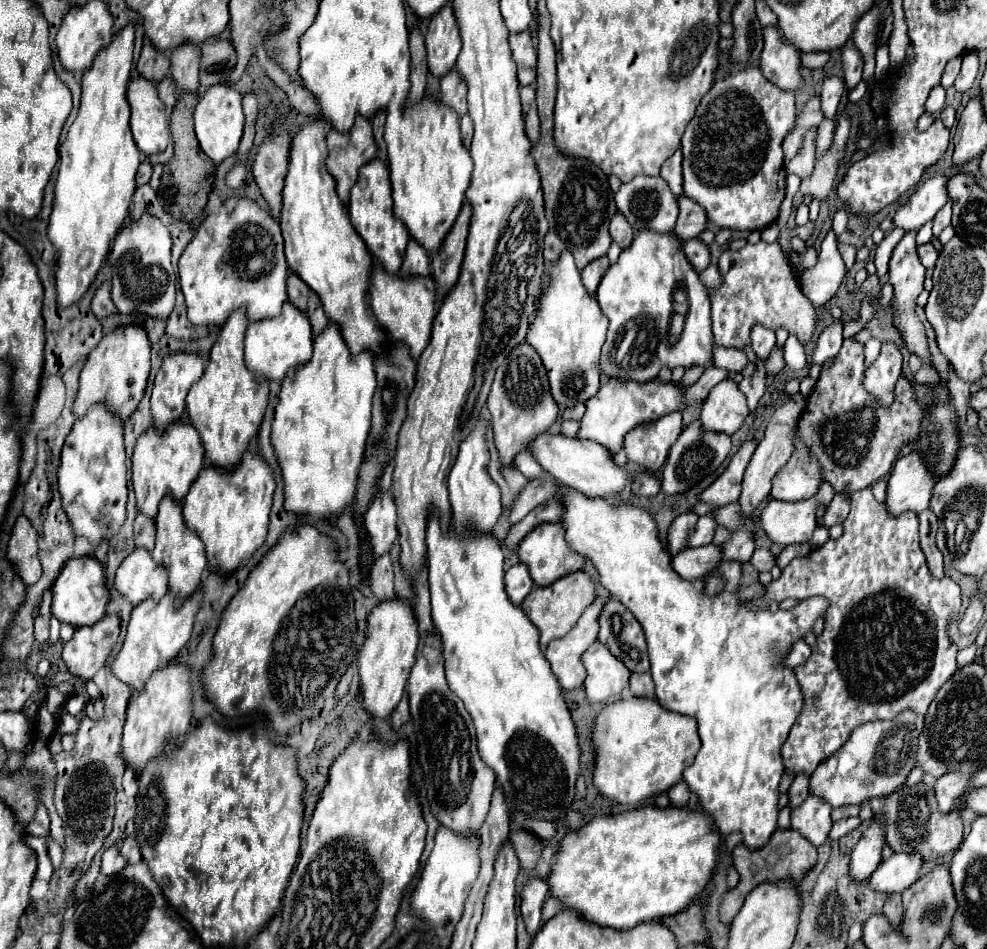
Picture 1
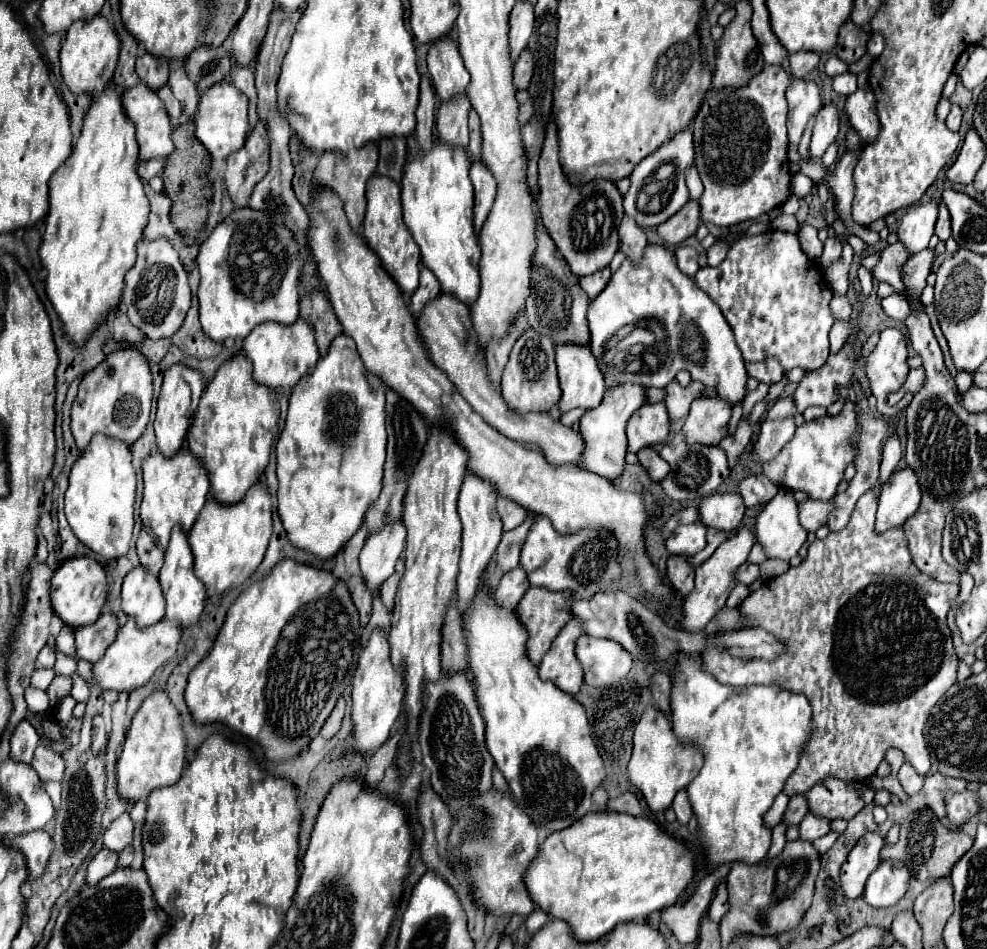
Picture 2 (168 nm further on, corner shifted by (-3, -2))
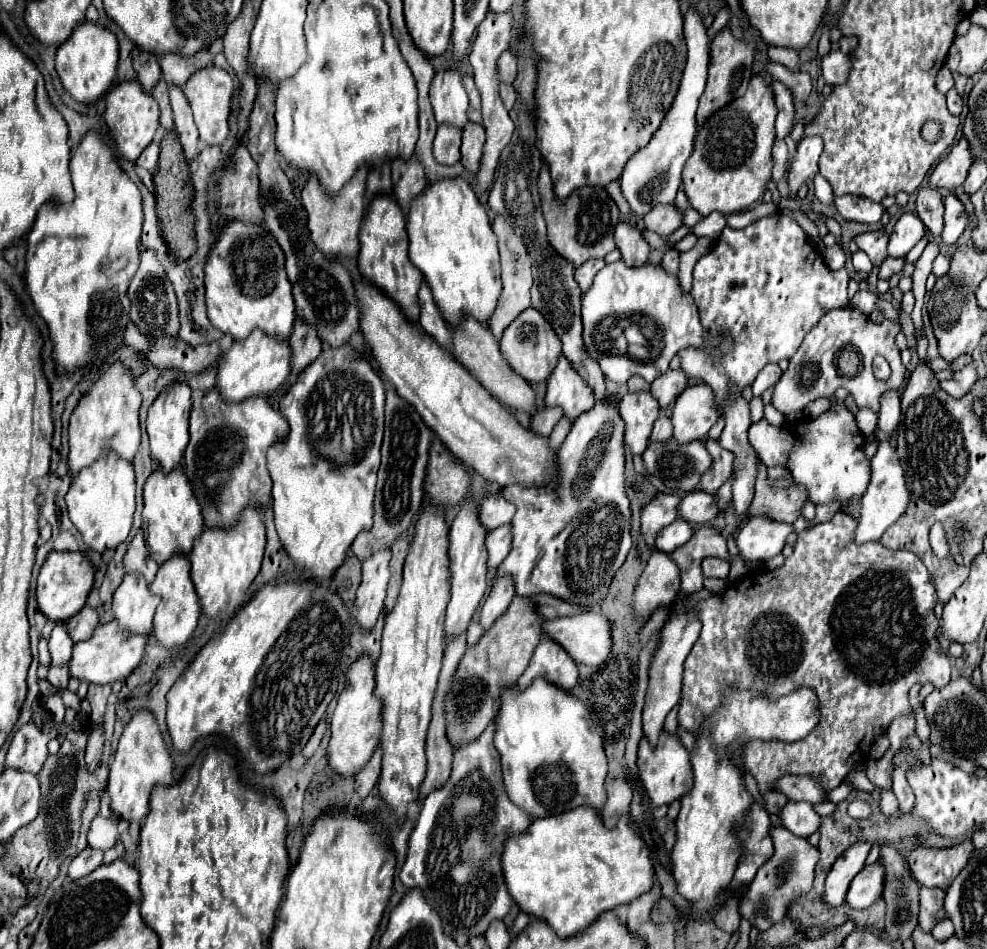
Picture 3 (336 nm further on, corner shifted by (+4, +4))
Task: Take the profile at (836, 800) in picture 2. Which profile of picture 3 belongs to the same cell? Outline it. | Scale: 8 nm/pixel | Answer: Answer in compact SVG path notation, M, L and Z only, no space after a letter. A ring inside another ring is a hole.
M784 775L784 779L776 781L776 791L784 793L788 799L792 801L806 801L806 803L818 803L822 799L826 799L824 789L808 777L800 777L800 775Z

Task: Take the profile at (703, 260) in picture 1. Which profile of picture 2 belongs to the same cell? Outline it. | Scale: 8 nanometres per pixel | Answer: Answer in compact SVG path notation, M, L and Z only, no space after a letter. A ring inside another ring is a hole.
M679 245L679 247L675 249L675 257L677 257L677 265L679 265L679 269L681 269L683 273L695 277L695 273L699 271L699 263L697 263L699 253L697 253L697 249Z

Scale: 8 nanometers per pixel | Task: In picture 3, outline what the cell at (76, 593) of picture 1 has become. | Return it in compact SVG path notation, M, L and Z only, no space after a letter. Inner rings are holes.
M50 551L50 555L46 557L46 561L40 569L40 575L38 575L38 587L36 587L38 609L48 619L52 619L56 623L64 623L72 615L76 615L76 611L80 611L80 607L84 607L92 585L94 585L94 571L92 571L92 563L88 561L86 555L68 553L68 551Z

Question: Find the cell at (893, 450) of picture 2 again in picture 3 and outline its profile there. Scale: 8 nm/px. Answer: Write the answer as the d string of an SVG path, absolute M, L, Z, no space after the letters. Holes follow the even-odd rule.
M884 391L880 397L878 427L892 433L898 427L898 419L900 419L900 397L896 391Z

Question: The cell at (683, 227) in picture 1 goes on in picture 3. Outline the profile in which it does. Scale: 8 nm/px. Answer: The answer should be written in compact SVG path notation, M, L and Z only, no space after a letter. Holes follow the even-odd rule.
M674 205L652 207L648 215L644 215L644 229L658 233L660 237L668 237L682 225L682 213Z

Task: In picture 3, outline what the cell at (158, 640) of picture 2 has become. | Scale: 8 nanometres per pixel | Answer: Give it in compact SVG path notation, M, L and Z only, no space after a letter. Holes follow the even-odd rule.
M116 619L110 621L110 623L98 625L90 639L80 641L80 643L74 645L74 655L68 663L70 675L80 679L80 681L98 683L98 685L124 681L136 669L136 665L140 663L140 659L144 655L146 641L148 639L142 637L142 635L124 635L124 631L118 629Z

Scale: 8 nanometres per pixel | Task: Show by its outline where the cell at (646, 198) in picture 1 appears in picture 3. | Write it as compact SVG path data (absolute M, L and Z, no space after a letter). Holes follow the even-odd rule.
M688 9L686 17L684 17L684 35L686 35L686 45L688 45L688 63L682 75L682 83L680 83L680 91L664 119L664 125L660 125L660 131L656 131L656 135L650 139L648 147L636 151L636 155L632 155L632 159L626 163L622 175L620 175L620 189L626 197L626 201L630 203L630 209L634 215L642 217L646 215L652 207L660 205L660 203L672 203L676 197L676 191L682 183L682 167L686 163L686 159L692 155L692 147L694 147L694 137L696 137L696 107L698 107L698 99L704 93L704 85L706 85L706 69L708 69L708 35L706 35L706 27L702 25L700 15L694 9ZM642 191L648 191L650 199L640 199Z

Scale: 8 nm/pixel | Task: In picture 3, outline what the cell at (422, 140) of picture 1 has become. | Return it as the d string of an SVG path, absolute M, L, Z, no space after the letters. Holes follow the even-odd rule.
M462 177L430 183L424 195L414 199L406 229L410 237L410 259L432 287L436 307L446 323L456 325L460 319L472 317L488 325L502 293L500 261L490 217L470 183Z

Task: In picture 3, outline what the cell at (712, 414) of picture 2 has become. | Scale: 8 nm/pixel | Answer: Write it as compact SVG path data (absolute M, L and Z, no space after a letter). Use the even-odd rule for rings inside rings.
M708 385L688 387L674 405L672 423L674 439L678 443L690 443L706 437L710 427L718 421L718 409L712 405L712 389Z

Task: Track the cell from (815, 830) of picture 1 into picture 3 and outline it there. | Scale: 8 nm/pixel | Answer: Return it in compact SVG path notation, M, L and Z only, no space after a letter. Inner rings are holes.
M790 801L788 805L782 807L780 819L782 819L782 825L788 827L794 835L808 837L814 831L818 831L822 817L808 803Z

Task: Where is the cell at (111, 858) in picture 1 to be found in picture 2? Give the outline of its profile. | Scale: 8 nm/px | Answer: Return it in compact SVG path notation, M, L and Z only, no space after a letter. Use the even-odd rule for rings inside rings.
M109 849L99 851L99 853L93 857L93 861L89 863L87 883L89 883L89 885L97 885L103 877L107 877L111 871L117 869L117 861L119 861L119 853L109 851Z

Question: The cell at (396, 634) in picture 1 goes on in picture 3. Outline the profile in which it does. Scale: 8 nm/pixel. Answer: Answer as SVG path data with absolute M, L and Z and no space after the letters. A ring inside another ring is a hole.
M362 655L346 673L346 687L338 697L336 709L330 719L330 741L328 741L328 765L336 775L356 775L372 757L380 739L380 709L382 703L374 695L374 667L368 655Z

